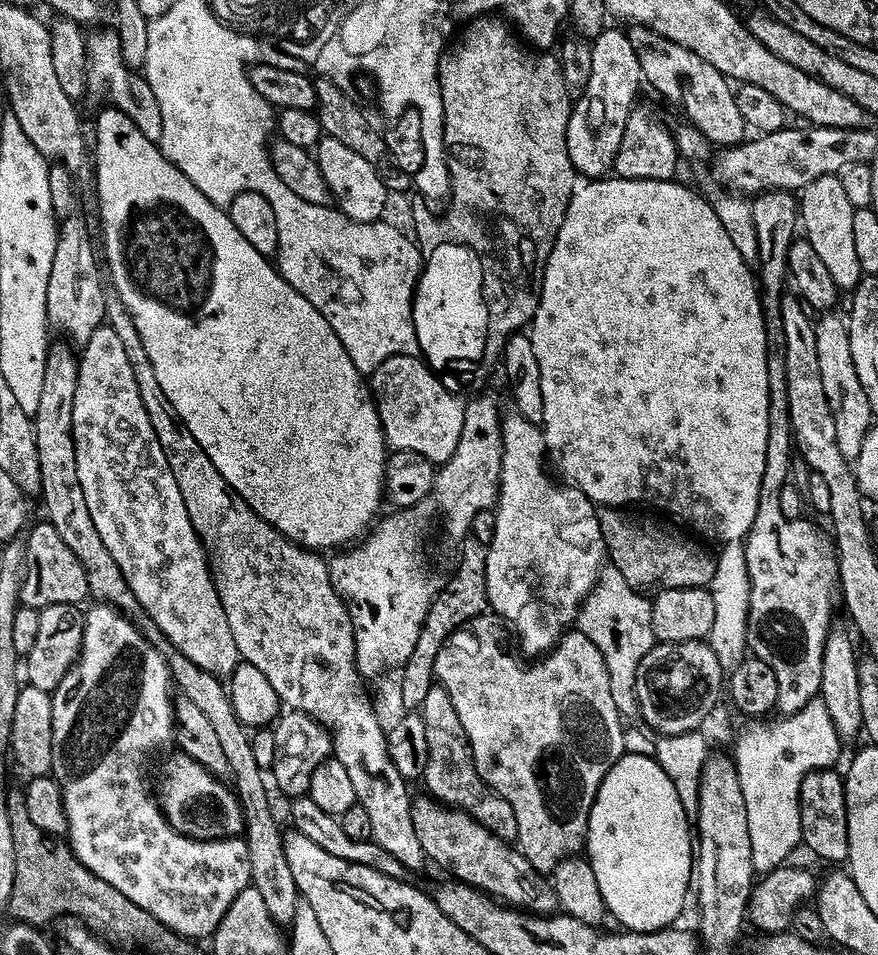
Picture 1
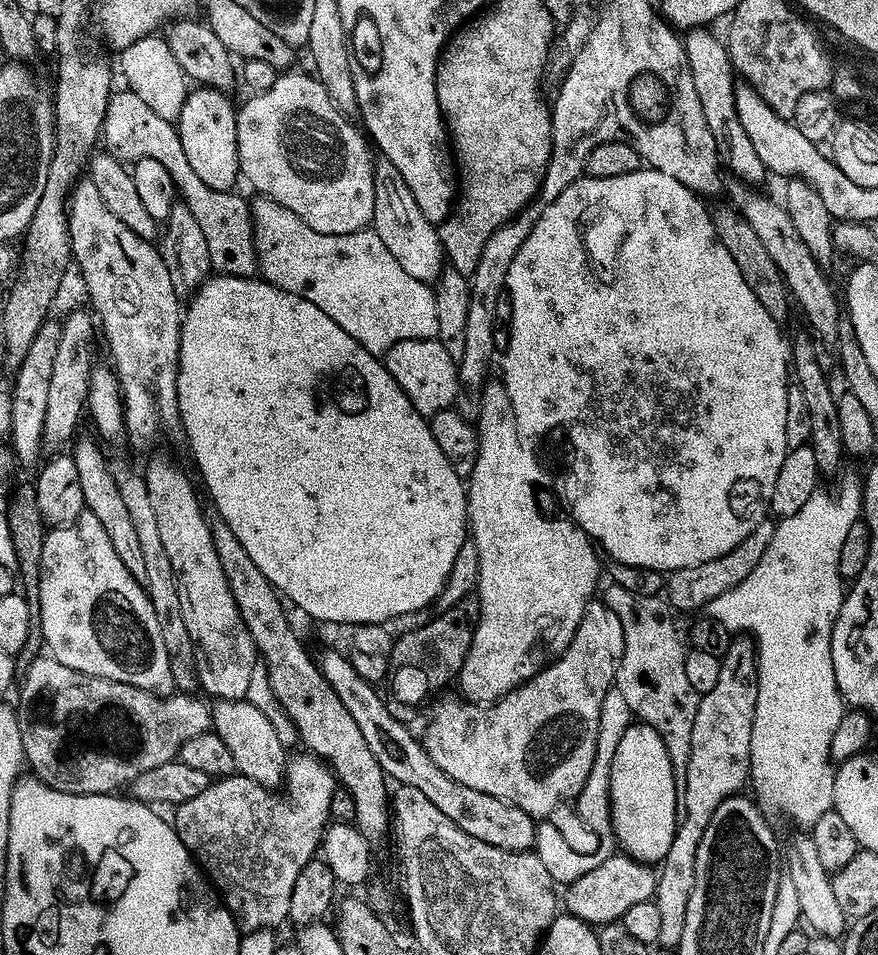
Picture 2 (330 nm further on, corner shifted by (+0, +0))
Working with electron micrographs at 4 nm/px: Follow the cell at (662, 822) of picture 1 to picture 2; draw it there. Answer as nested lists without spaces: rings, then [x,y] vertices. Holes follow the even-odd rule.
[[[634,722],[622,734],[610,766],[610,810],[616,843],[627,855],[649,866],[659,865],[674,842],[678,823],[675,776],[662,734],[649,724]]]

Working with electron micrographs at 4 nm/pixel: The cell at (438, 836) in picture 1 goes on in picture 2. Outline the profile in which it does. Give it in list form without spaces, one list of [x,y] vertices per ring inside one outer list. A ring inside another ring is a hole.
[[[613,854],[602,860],[594,870],[582,874],[582,878],[567,885],[562,896],[562,904],[567,915],[576,916],[593,926],[615,924],[623,921],[626,910],[630,906],[638,906],[638,902],[653,899],[656,894],[656,872],[642,860],[636,860],[627,854]]]

